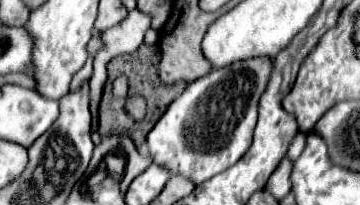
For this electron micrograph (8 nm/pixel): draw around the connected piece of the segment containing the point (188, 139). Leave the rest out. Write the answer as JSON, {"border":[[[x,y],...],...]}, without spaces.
{"border":[[[253,57],[253,59],[231,63],[221,69],[213,69],[201,79],[191,81],[187,89],[167,107],[165,115],[155,123],[155,127],[147,135],[149,155],[153,157],[153,161],[169,167],[171,173],[193,179],[197,185],[225,171],[227,167],[235,165],[251,145],[253,129],[257,123],[257,105],[259,105],[261,95],[267,89],[271,71],[273,71],[271,57]]]}

